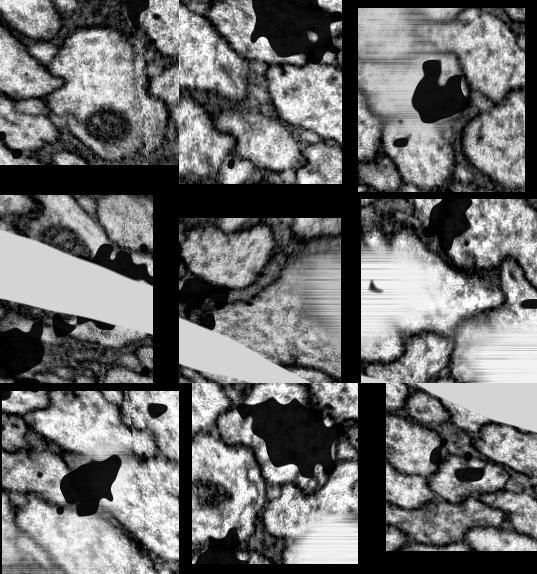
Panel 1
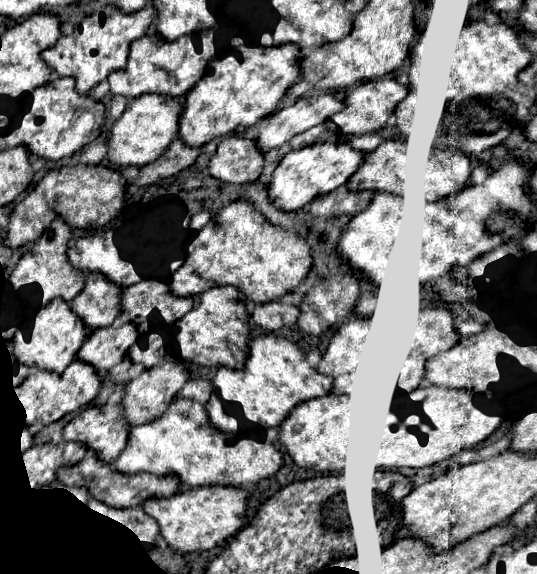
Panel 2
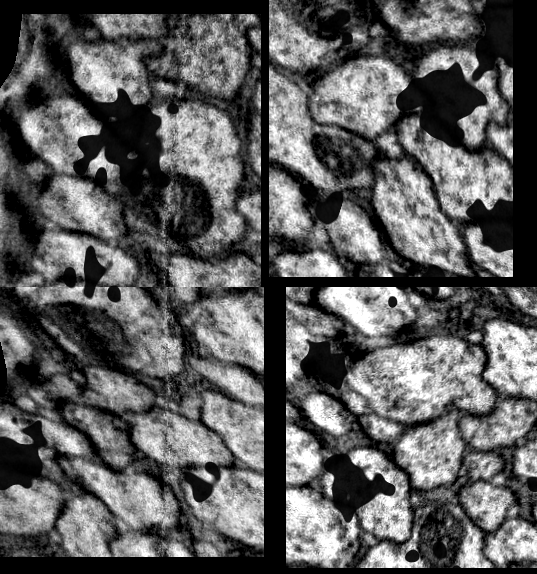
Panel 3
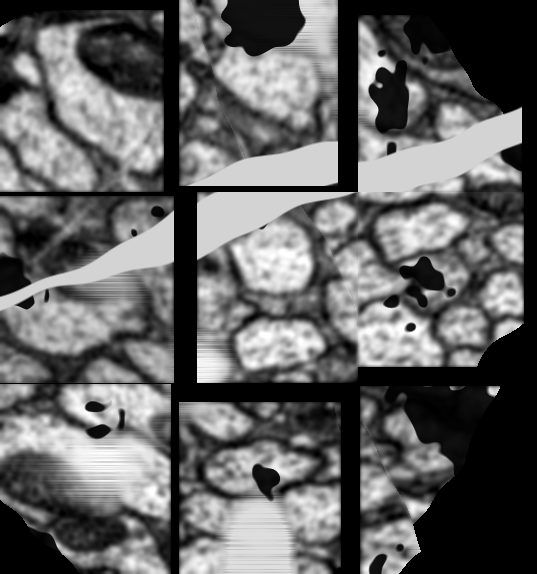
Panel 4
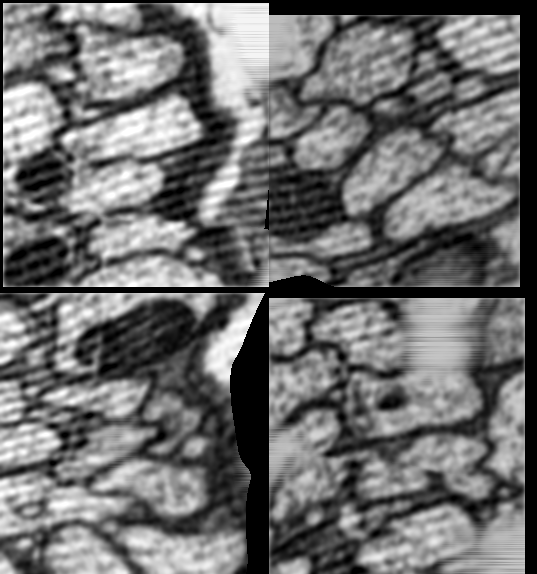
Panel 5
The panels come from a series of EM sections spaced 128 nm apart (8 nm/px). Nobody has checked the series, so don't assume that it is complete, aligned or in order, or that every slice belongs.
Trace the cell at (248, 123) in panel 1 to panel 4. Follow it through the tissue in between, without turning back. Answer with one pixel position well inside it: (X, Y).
(222, 419)

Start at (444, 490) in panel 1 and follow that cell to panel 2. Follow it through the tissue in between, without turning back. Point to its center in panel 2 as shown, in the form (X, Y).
(104, 427)

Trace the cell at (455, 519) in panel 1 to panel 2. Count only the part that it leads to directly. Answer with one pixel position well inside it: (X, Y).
(108, 486)

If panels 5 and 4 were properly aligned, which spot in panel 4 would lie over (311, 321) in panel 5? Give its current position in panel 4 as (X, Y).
(193, 557)

